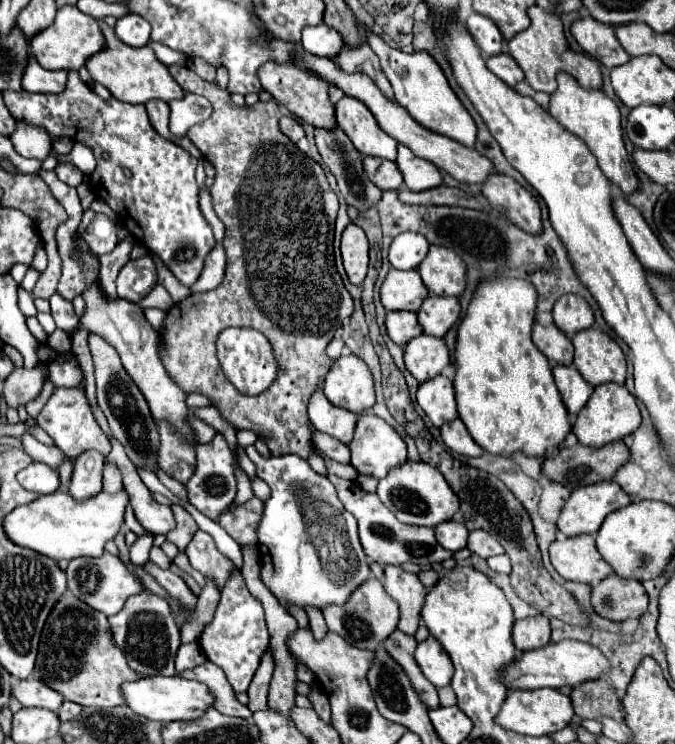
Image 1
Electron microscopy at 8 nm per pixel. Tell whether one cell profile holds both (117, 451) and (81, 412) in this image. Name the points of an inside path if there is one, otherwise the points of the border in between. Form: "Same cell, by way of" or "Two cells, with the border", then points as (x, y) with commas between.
Two cells, with the border (91, 406), (96, 422), (99, 422), (112, 447), (111, 452), (104, 456)

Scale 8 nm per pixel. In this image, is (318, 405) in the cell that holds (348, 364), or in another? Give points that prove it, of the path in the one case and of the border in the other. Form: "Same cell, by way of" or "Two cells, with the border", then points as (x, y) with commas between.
Two cells, with the border (323, 384), (325, 397), (335, 407), (355, 413)

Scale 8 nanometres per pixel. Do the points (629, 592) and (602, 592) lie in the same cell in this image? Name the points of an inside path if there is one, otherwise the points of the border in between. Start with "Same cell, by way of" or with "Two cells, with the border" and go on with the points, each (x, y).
Same cell, by way of (616, 585)

